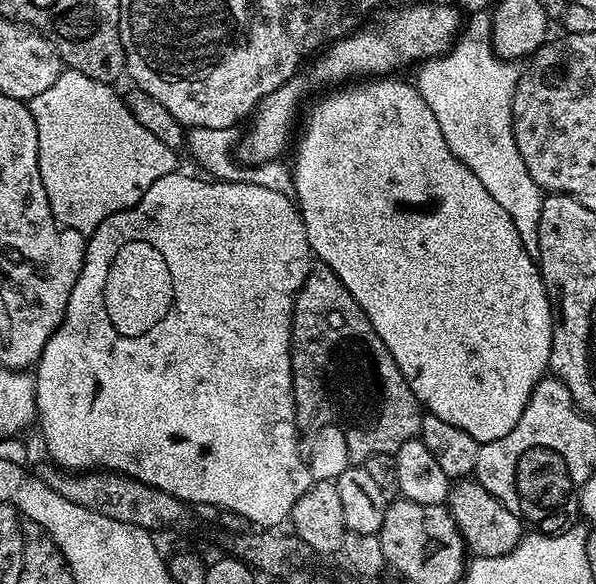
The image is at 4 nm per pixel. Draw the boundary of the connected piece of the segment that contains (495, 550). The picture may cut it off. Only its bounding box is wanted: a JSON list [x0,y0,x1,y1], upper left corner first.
[446,478,525,558]

